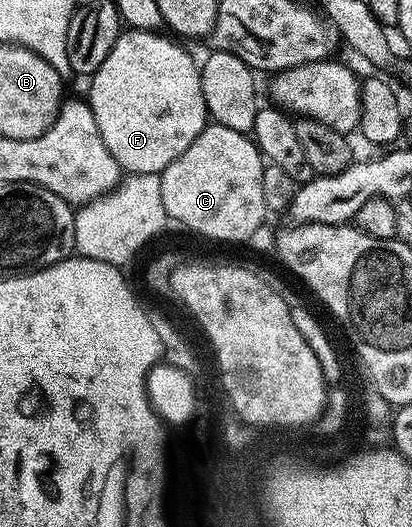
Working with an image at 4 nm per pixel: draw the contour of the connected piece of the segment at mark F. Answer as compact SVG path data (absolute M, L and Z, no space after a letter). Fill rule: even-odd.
M123 31L112 46L108 58L104 58L100 70L96 70L88 80L88 84L90 84L88 103L92 114L96 118L96 126L100 126L100 138L104 138L104 146L108 146L112 158L116 158L119 166L130 174L135 172L139 172L140 174L160 174L171 162L176 158L180 158L180 154L184 154L184 150L188 150L188 146L192 146L192 142L196 142L196 138L206 129L208 123L204 90L201 89L202 70L199 61L194 61L193 54L190 53L188 49L181 48L181 46L178 45L181 43L179 43L177 39L171 38L169 35L166 35L167 37L162 35L163 34L159 34L158 32Z

